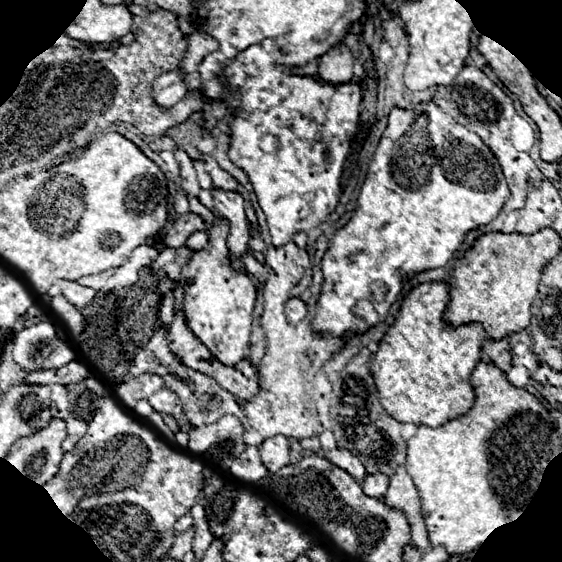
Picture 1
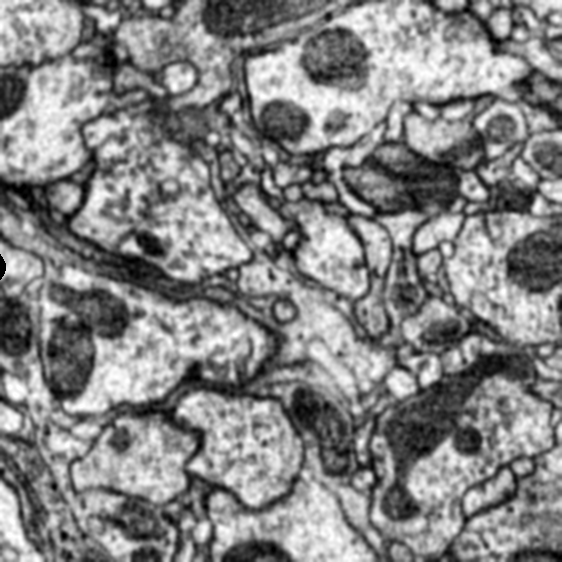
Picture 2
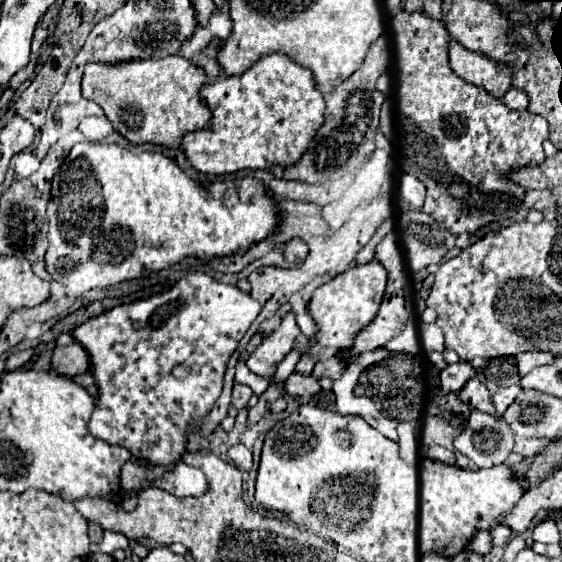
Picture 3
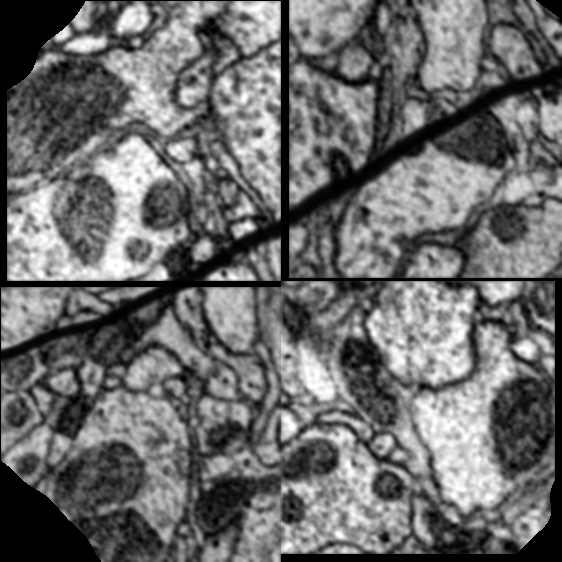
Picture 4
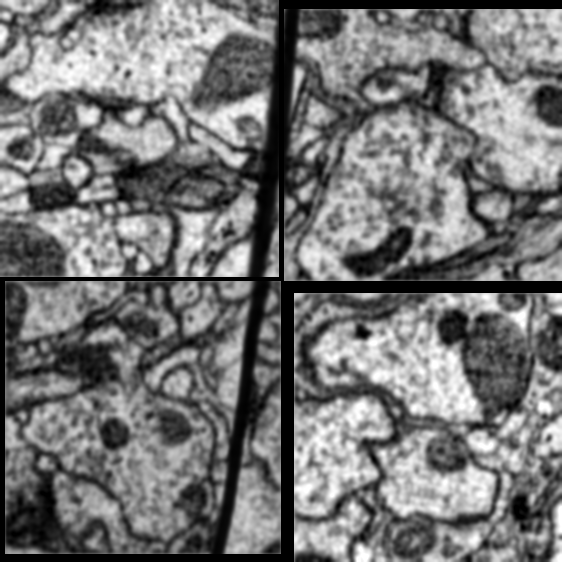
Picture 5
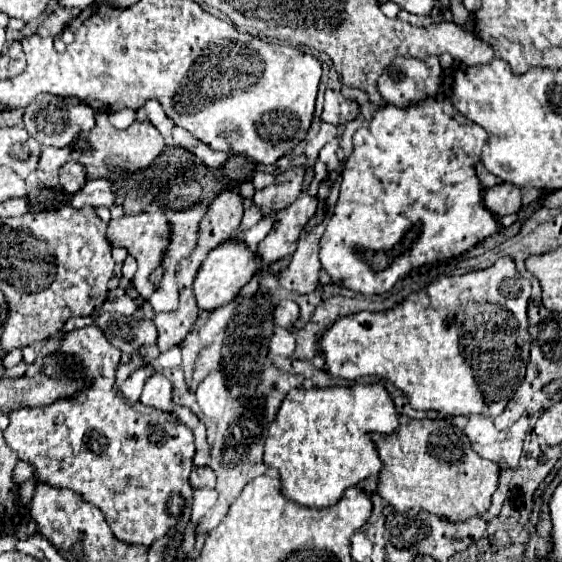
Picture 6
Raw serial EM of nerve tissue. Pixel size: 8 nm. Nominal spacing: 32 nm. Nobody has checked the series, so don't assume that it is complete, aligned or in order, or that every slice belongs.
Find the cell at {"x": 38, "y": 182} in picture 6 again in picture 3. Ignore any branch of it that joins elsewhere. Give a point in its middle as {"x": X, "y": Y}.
{"x": 497, "y": 373}

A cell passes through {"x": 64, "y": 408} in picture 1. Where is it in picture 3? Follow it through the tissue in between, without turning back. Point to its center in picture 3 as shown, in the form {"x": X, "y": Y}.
{"x": 504, "y": 397}

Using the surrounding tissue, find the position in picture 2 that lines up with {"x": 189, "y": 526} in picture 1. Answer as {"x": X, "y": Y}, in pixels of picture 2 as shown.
{"x": 547, "y": 354}

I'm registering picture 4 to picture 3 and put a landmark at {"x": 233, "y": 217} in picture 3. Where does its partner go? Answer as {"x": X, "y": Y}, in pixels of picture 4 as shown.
{"x": 365, "y": 248}

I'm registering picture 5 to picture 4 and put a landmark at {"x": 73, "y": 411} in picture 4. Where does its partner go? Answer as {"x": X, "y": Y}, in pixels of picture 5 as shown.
{"x": 56, "y": 193}

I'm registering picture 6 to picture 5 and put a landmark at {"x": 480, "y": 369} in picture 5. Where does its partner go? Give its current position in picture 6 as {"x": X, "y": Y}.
{"x": 478, "y": 359}

